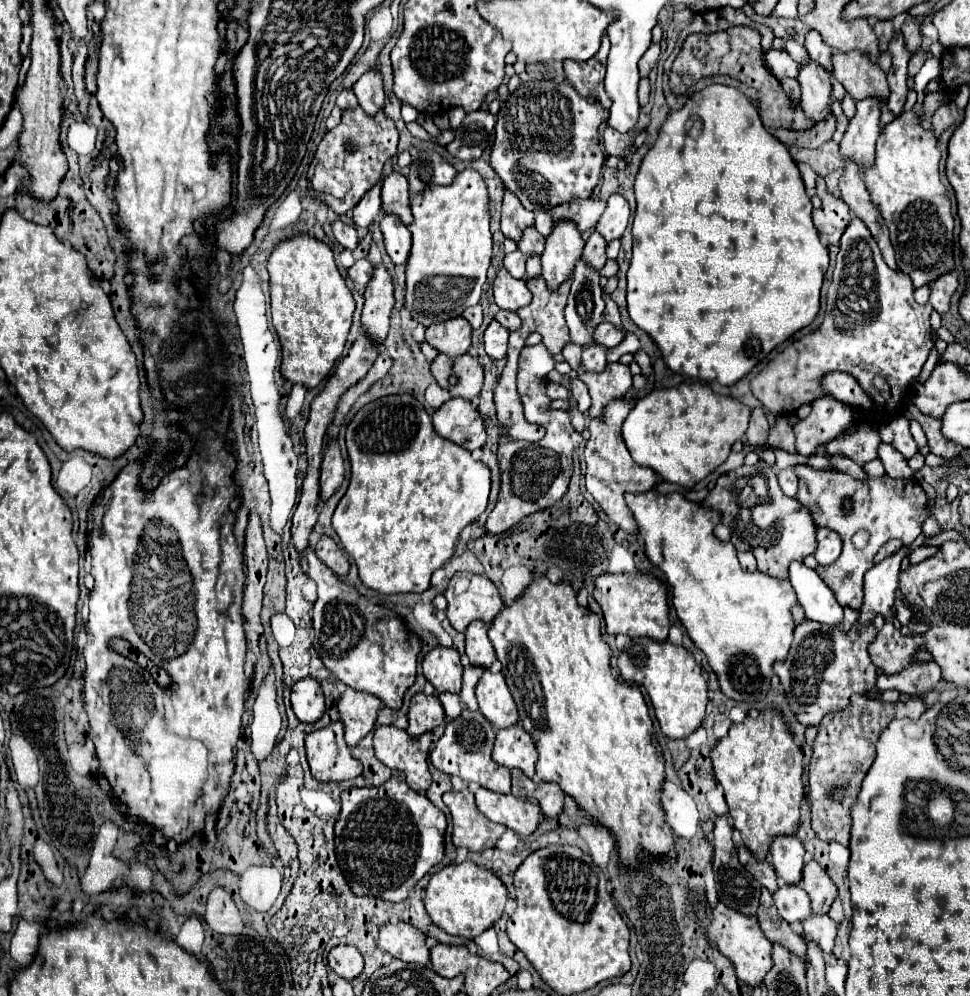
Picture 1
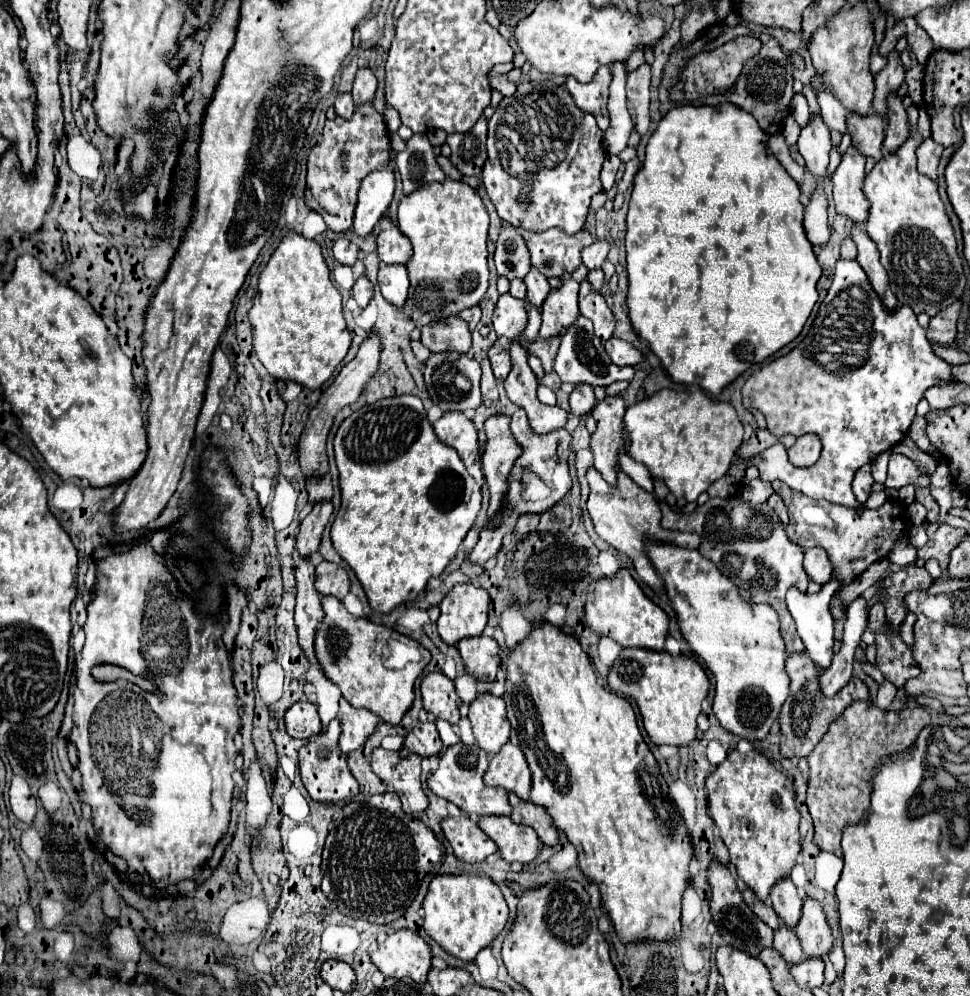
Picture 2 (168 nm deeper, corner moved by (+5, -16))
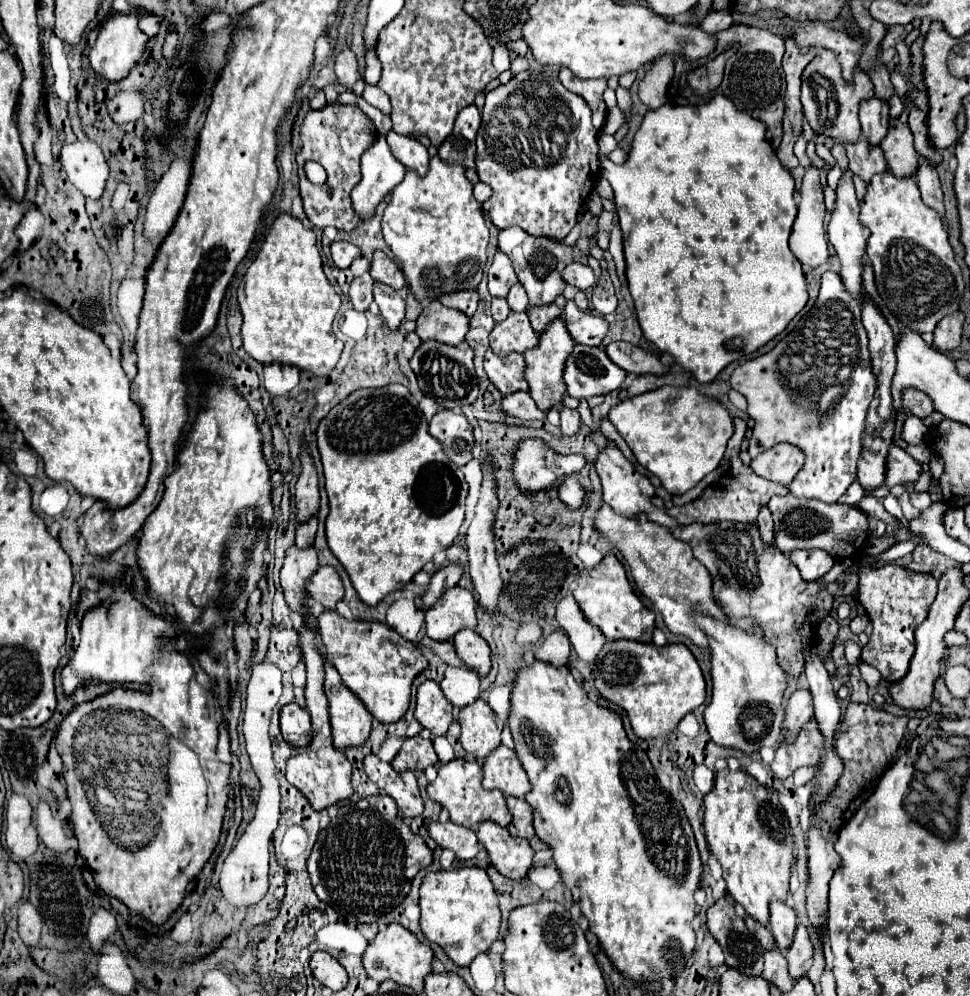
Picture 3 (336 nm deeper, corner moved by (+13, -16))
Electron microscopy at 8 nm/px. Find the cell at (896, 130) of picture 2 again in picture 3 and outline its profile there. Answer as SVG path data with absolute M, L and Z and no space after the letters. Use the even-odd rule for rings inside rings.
M899 118L889 120L889 132L885 140L879 144L885 160L889 164L889 170L895 176L911 176L919 166L919 156L913 148L913 136L907 124L903 124Z

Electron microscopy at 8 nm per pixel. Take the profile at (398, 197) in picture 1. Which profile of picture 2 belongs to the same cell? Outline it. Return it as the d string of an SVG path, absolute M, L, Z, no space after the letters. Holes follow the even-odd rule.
M387 216L381 218L379 224L379 236L377 236L377 256L383 264L403 264L407 266L411 258L411 244L401 236L395 222L391 222Z

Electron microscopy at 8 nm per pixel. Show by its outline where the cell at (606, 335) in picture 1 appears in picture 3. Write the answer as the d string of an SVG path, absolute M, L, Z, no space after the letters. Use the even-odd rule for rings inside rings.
M613 342L605 346L605 352L611 362L615 362L625 372L635 374L665 374L665 366L653 352L647 352L629 342Z

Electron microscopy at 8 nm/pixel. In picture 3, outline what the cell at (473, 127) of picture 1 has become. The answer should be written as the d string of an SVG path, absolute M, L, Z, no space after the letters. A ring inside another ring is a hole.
M467 106L459 112L457 124L449 134L449 140L439 146L439 158L447 164L461 164L465 168L475 168L475 136L481 124L481 114L477 106Z

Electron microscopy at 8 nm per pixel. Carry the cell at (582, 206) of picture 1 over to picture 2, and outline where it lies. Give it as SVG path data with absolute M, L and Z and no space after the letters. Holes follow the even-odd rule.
M557 228L541 234L519 230L519 234L527 244L531 266L535 266L545 278L573 274L581 264L581 250L593 242L587 230L581 230L573 236L557 232Z

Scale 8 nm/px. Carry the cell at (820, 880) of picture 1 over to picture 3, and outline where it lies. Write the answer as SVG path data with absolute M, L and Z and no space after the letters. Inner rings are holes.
M803 924L797 926L795 940L789 946L789 950L785 950L785 956L789 960L789 974L793 978L805 976L807 970L811 968L811 964L813 964L813 944L811 944L809 932Z

